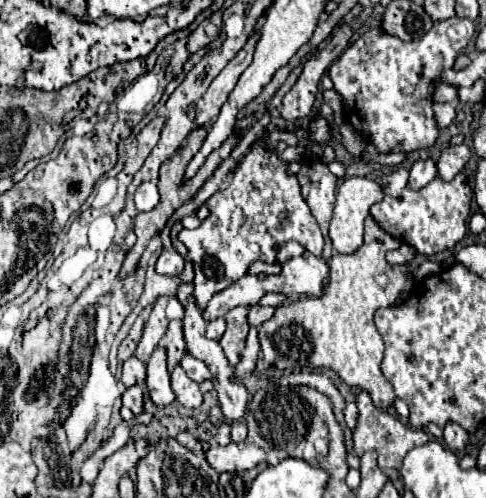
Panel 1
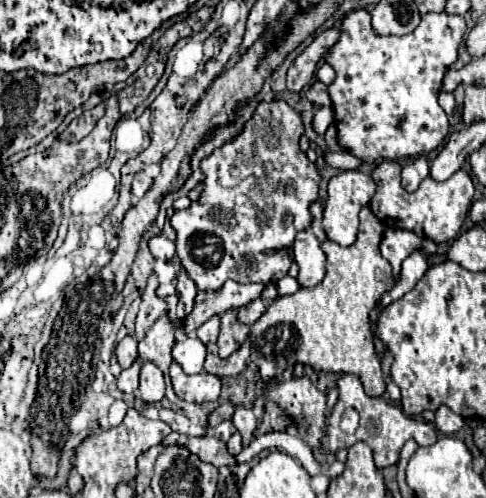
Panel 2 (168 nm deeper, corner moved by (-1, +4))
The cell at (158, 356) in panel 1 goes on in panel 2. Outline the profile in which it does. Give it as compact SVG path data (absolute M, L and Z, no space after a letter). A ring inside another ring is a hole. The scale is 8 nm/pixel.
M143 364L139 374L139 398L147 404L159 402L165 396L165 380L155 364Z

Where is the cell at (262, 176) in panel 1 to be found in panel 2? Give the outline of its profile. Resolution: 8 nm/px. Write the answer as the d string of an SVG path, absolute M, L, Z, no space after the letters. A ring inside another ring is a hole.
M271 100L271 102L259 102L257 104L257 110L255 110L255 114L245 122L245 128L243 128L243 132L237 136L237 138L233 138L231 142L227 142L227 144L223 144L221 148L215 148L209 156L205 156L203 160L201 160L201 172L203 172L203 176L205 176L205 180L203 180L203 192L201 192L201 196L195 200L195 202L191 202L191 206L189 208L185 208L185 210L175 210L175 214L171 216L171 226L175 228L175 232L177 232L177 240L175 240L175 244L177 244L177 256L179 256L179 260L181 260L181 264L183 264L183 268L187 270L187 274L191 276L191 280L197 284L197 288L199 290L203 290L203 292L213 292L213 290L217 290L217 288L221 288L221 284L225 284L225 280L229 280L229 278L233 278L235 282L241 282L241 284L249 284L249 282L259 282L259 284L277 284L283 276L287 276L287 272L289 272L289 254L287 254L287 246L291 246L293 244L293 240L295 240L295 234L299 232L299 230L303 230L303 228L307 228L309 224L311 224L311 220L313 220L313 216L311 216L311 212L309 212L309 206L313 204L313 202L317 202L319 200L319 172L317 172L317 168L315 168L315 164L313 162L309 162L309 158L301 152L301 148L299 148L299 138L301 138L301 134L303 134L303 122L301 122L301 116L299 116L299 112L295 112L287 102L283 102L283 100Z

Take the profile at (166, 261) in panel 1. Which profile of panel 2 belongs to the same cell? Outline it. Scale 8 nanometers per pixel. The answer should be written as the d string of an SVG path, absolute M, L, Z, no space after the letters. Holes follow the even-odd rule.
M159 234L149 240L149 250L159 260L171 260L175 256L175 242L171 242Z

